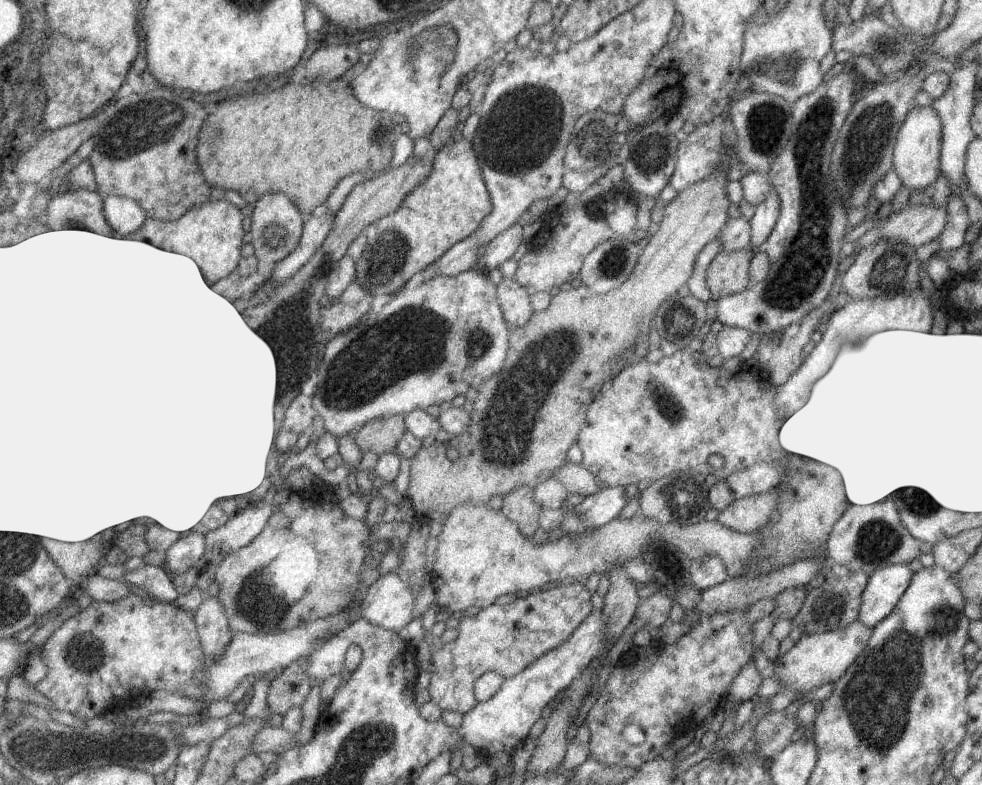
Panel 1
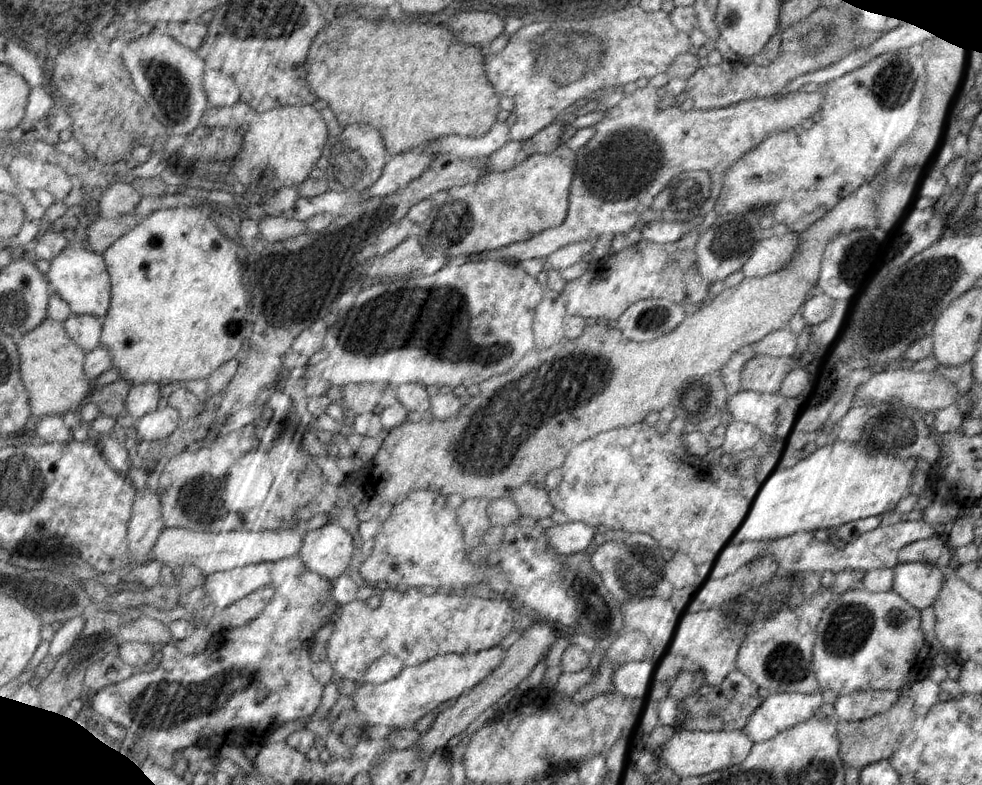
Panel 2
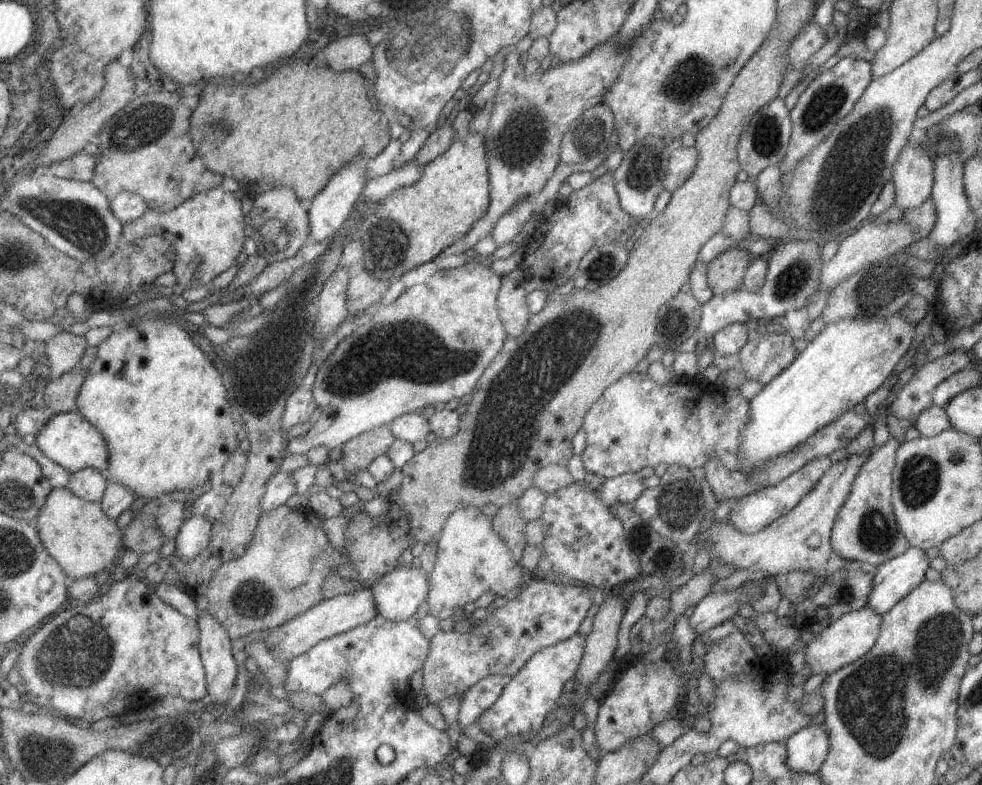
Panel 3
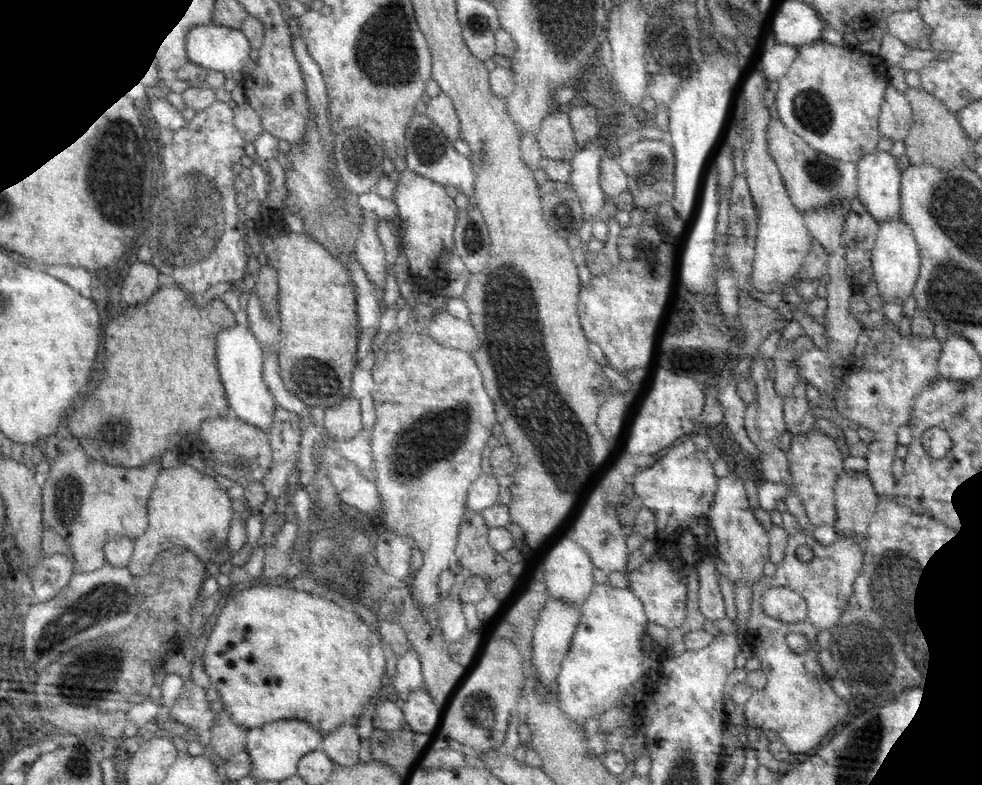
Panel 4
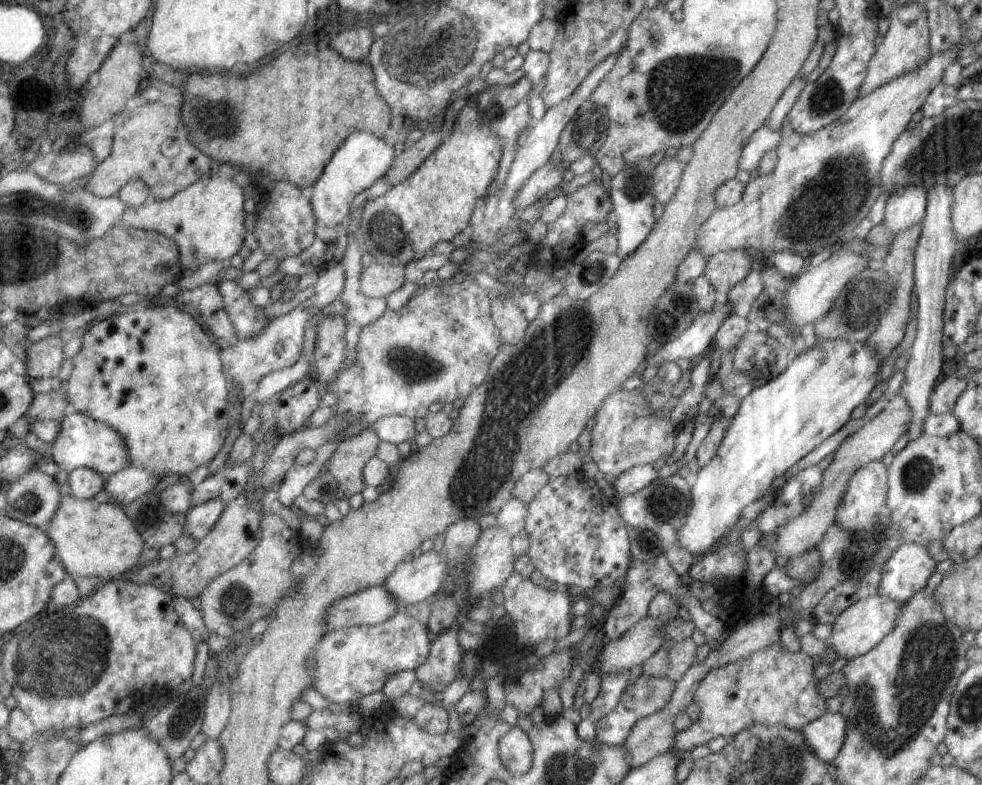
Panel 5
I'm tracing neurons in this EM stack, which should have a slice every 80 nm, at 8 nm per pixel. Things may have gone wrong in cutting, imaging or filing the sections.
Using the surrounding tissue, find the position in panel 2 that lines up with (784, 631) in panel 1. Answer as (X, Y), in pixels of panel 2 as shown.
(663, 716)

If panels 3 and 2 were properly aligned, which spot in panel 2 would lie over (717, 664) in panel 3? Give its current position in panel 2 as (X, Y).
(612, 734)

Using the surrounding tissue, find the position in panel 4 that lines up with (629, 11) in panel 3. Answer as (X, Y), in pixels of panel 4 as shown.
(289, 45)

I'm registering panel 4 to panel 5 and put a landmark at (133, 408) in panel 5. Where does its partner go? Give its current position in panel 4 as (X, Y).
(285, 683)

